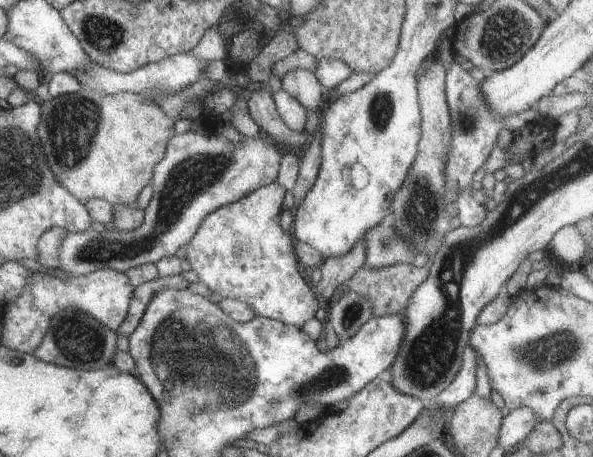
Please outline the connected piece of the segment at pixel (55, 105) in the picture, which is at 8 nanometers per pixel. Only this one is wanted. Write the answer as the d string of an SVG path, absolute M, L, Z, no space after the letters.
M82 86L79 92L41 102L41 111L37 131L46 152L48 166L52 166L60 184L82 203L91 198L99 198L107 200L111 205L135 205L140 191L151 184L154 167L164 158L168 141L177 134L174 131L176 120L171 119L150 97L140 93L107 95Z

